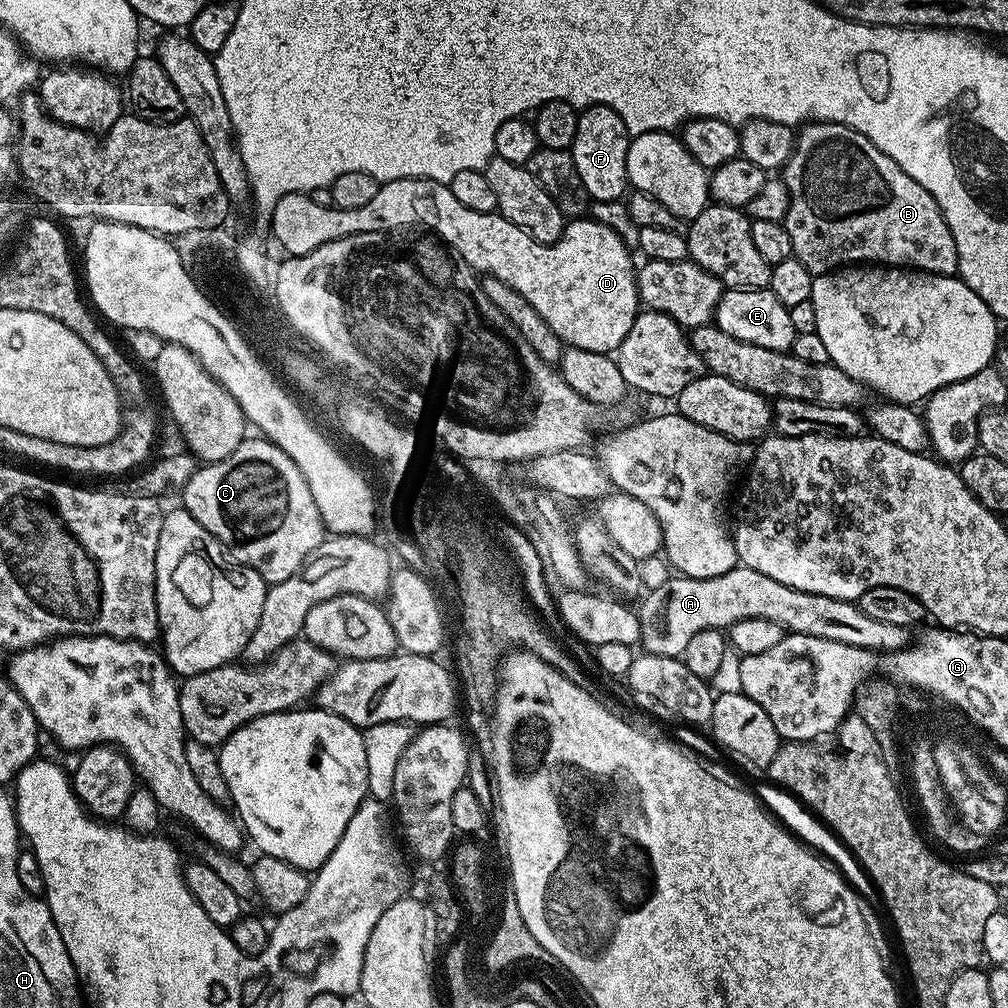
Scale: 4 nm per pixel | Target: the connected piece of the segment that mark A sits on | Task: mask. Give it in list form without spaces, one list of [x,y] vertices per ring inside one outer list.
[[[741,564],[715,578],[690,579],[679,574],[673,577],[654,587],[648,594],[646,592],[642,604],[638,606],[640,646],[647,655],[681,657],[686,645],[698,632],[726,630],[736,621],[748,617],[770,620],[789,633],[830,638],[830,642],[842,642],[846,646],[858,646],[881,654],[901,652],[910,643],[909,629],[894,626],[894,622],[870,618],[859,603],[794,590]]]

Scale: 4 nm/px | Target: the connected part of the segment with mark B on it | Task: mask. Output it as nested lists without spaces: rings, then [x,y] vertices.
[[[821,120],[805,123],[795,133],[795,148],[784,164],[782,179],[786,190],[790,190],[790,206],[782,223],[786,234],[790,234],[794,259],[802,262],[813,277],[857,262],[935,272],[938,276],[957,275],[958,246],[938,202],[894,158],[882,154],[866,134],[858,134],[845,124]]]

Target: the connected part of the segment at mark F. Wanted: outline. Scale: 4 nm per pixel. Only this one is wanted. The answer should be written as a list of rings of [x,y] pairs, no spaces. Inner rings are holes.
[[[591,104],[578,115],[578,130],[574,134],[574,142],[570,149],[574,158],[574,166],[578,166],[578,178],[582,178],[582,186],[586,186],[589,197],[596,200],[616,200],[629,191],[628,171],[626,170],[626,154],[630,134],[614,114],[601,104]]]

